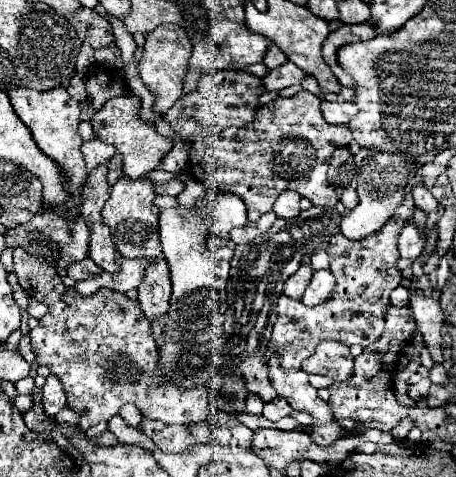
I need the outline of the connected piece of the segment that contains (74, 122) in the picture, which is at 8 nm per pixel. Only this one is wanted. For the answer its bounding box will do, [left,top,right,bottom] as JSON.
[7,88,87,196]

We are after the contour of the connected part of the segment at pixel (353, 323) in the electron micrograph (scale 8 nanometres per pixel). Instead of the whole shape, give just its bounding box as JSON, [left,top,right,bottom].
[265,218,411,370]

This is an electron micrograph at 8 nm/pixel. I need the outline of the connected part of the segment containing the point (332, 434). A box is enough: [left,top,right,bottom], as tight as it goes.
[308,420,344,446]

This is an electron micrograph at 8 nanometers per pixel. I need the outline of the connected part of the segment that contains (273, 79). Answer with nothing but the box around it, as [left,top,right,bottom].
[263,62,305,90]

